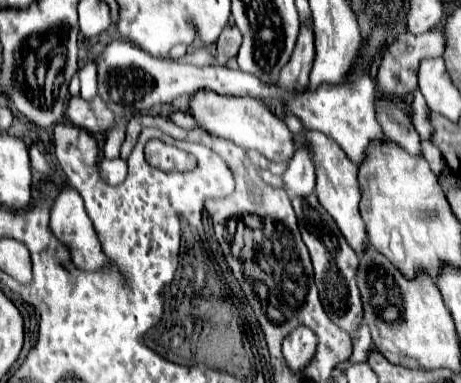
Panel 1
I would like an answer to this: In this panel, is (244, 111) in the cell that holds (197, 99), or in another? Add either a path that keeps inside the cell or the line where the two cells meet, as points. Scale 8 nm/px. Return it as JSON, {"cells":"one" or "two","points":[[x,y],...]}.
{"cells":"one","points":[[217,119]]}

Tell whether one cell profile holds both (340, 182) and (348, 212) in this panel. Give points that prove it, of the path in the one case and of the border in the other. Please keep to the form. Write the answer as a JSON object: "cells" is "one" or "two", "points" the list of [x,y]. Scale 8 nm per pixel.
{"cells":"one","points":[[342,197]]}

